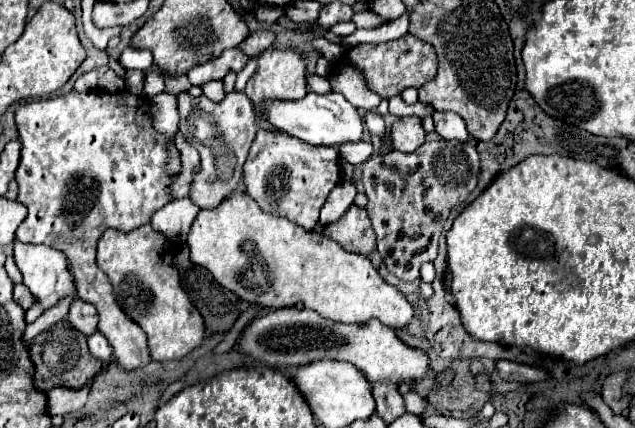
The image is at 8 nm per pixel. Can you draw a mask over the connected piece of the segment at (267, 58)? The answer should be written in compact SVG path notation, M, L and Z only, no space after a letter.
M279 48L267 50L259 58L257 72L249 78L243 90L253 104L267 104L267 100L301 100L305 90L305 62L297 48Z

